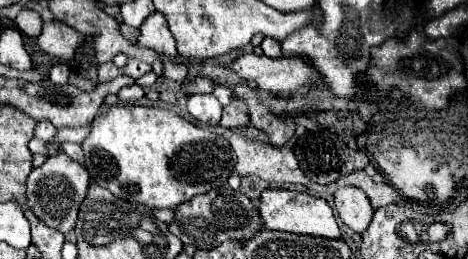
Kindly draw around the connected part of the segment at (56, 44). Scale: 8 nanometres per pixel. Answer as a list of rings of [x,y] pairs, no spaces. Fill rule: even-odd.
[[[44,21],[42,33],[38,35],[36,41],[44,53],[70,61],[82,39],[84,39],[82,33],[60,21]]]

